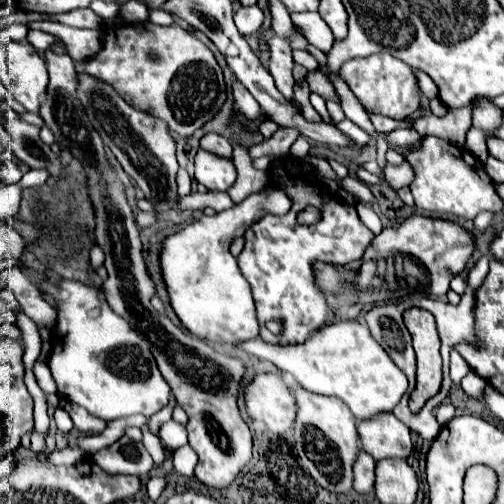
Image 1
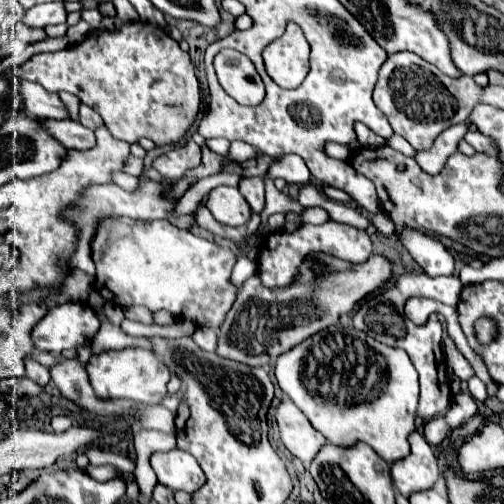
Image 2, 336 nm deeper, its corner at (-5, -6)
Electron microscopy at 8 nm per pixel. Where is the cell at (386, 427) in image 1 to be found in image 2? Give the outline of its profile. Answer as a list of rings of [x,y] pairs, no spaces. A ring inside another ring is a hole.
[[[419,431],[411,433],[409,443],[411,443],[411,455],[391,465],[393,485],[407,499],[413,493],[431,489],[441,475],[433,449]]]

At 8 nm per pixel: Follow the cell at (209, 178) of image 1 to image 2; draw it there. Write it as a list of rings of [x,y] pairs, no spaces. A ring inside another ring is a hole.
[[[215,187],[205,205],[221,225],[241,227],[251,219],[251,207],[235,187]]]

